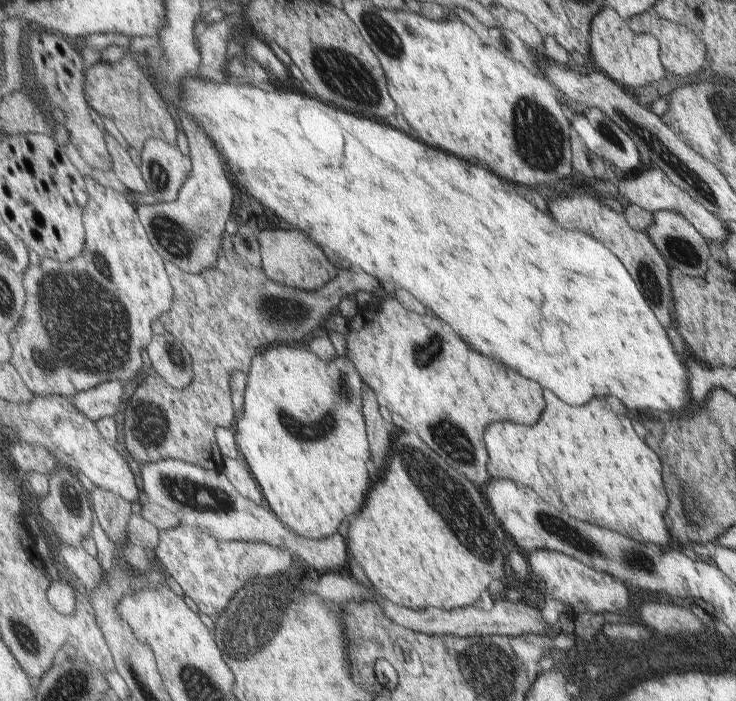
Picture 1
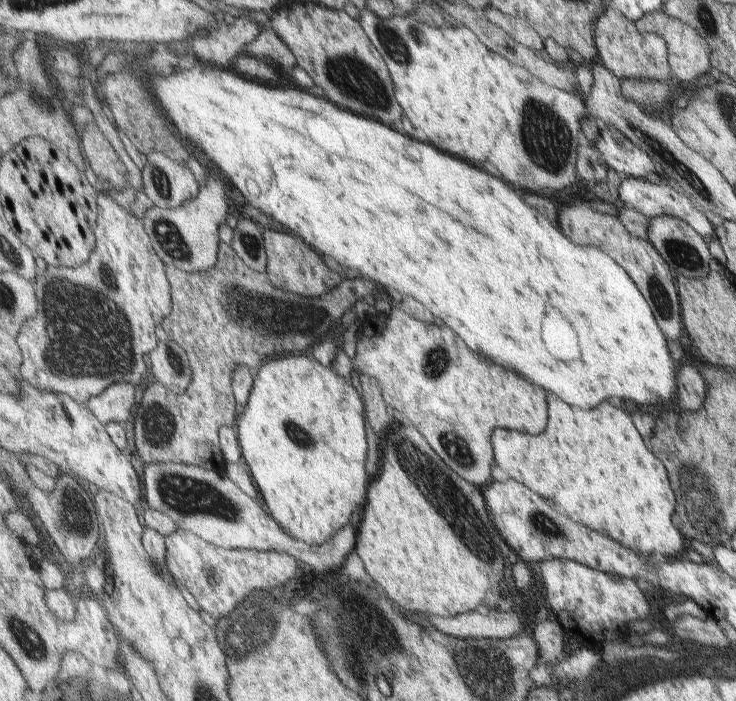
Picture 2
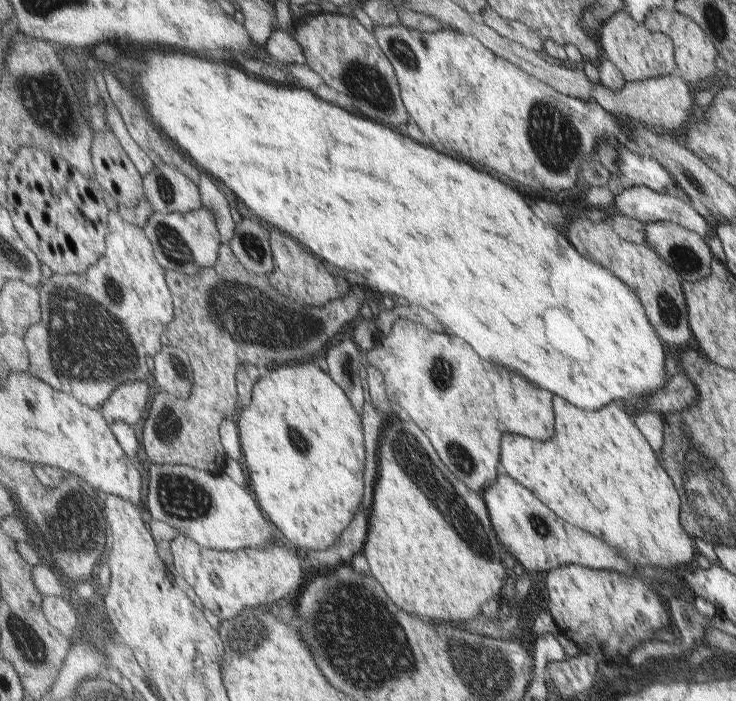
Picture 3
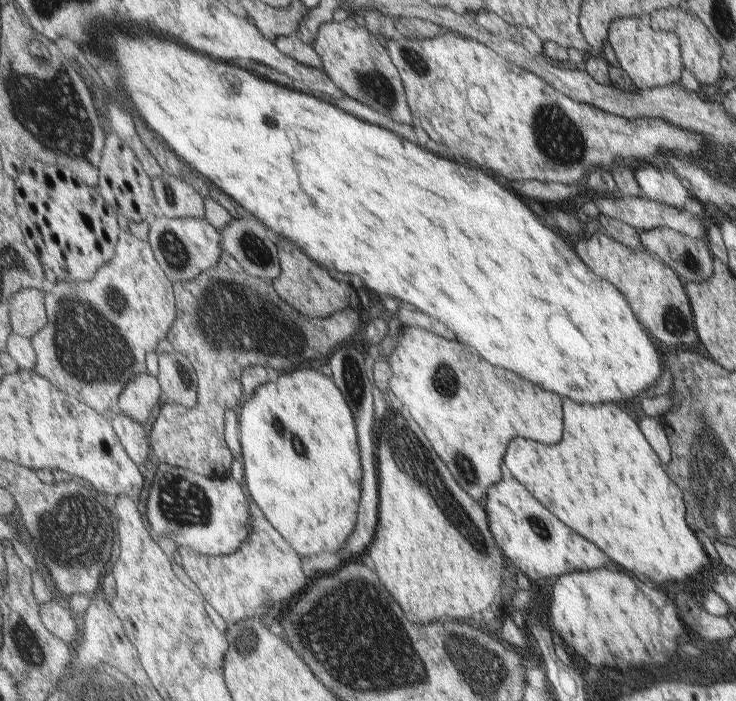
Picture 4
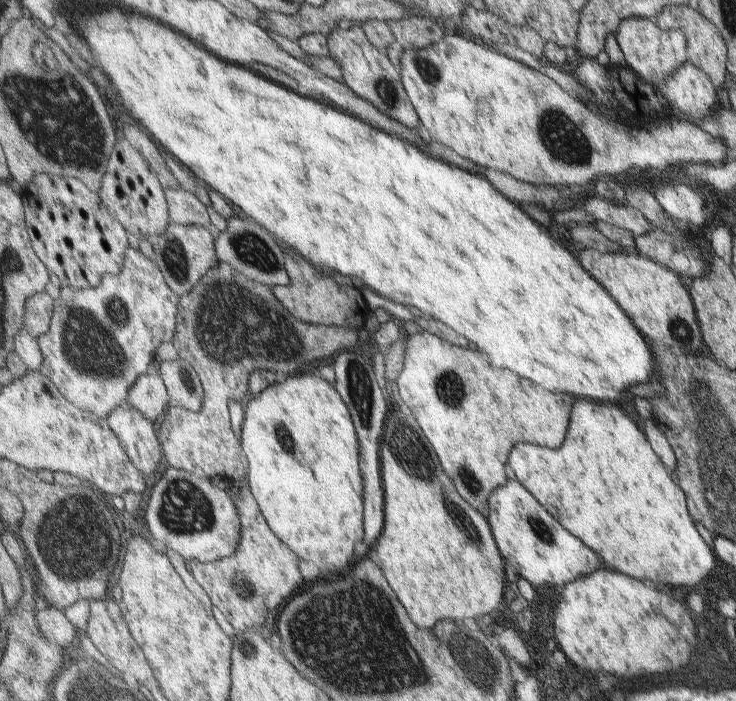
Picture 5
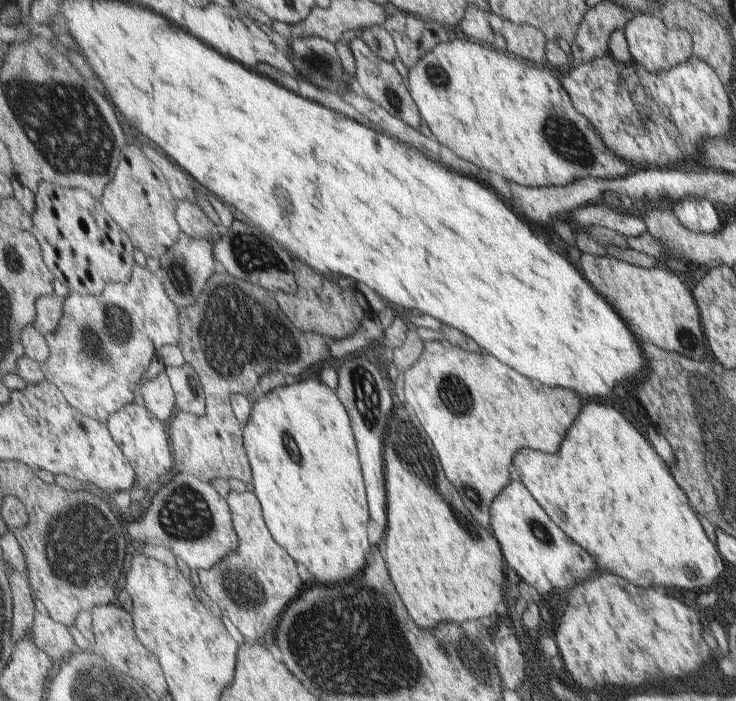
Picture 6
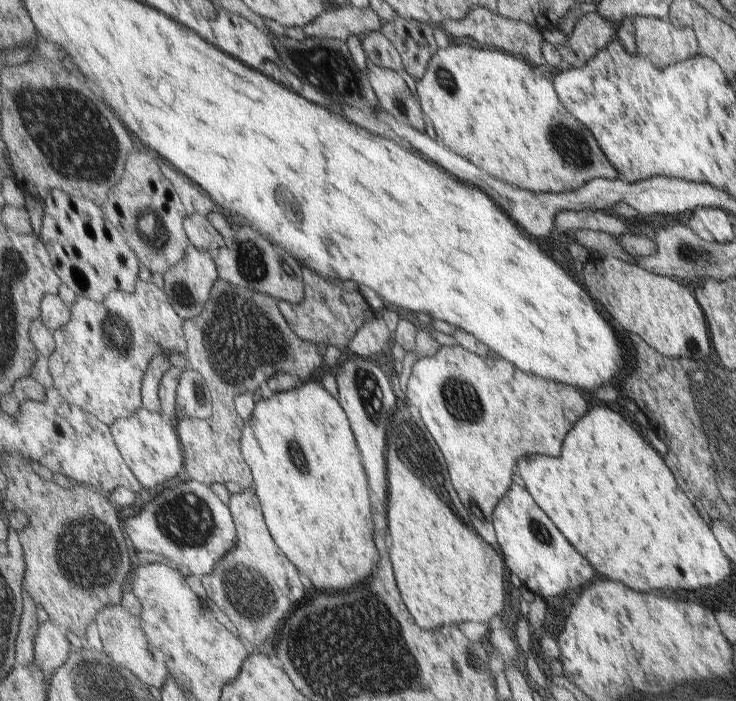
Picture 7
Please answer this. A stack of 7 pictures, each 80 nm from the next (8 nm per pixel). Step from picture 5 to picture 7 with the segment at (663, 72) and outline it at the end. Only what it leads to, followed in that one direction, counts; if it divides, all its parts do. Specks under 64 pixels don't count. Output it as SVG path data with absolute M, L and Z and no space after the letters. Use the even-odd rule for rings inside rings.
M633 18L636 53L659 70L698 55L697 36L690 27L673 27L667 19Z

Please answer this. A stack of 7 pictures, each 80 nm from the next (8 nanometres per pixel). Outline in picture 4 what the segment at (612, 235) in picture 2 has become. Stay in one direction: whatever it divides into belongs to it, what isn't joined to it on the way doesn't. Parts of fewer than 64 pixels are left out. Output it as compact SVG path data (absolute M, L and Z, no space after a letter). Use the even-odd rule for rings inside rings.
M602 229L590 238L579 239L575 250L579 250L579 258L583 256L583 262L587 262L587 266L591 266L590 269L596 275L609 281L611 286L619 288L627 302L631 302L630 309L634 312L634 317L643 322L643 330L647 330L646 333L650 334L651 338L655 338L655 341L665 348L691 349L697 342L690 302L685 298L686 292L683 292L683 286L677 280L675 271L666 263L643 248L633 250L618 243Z

